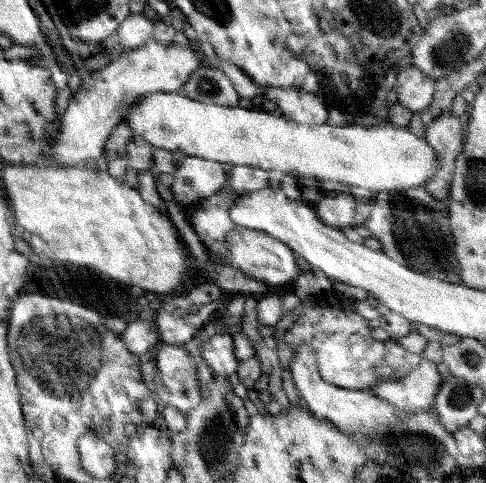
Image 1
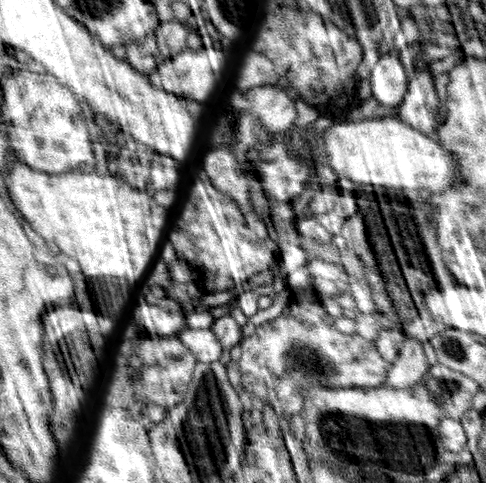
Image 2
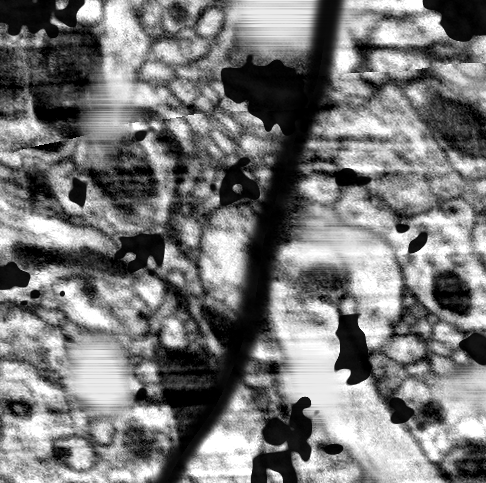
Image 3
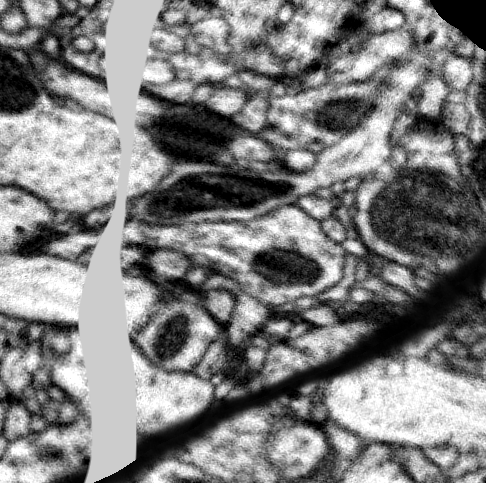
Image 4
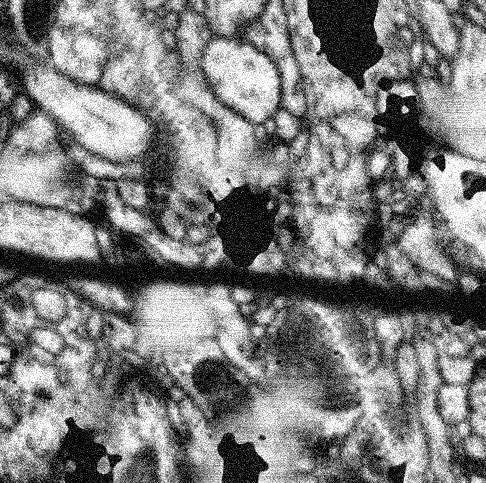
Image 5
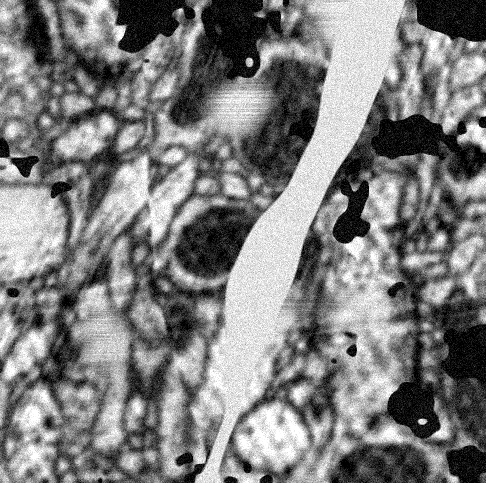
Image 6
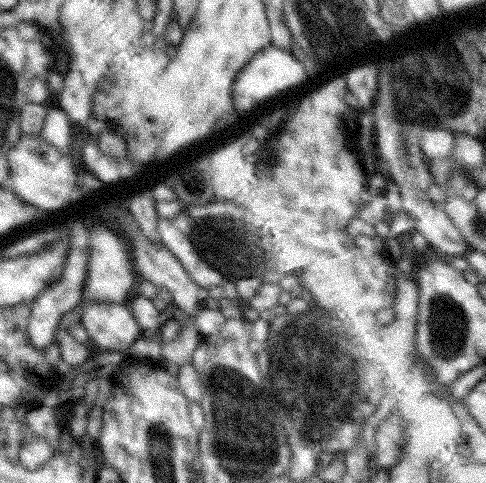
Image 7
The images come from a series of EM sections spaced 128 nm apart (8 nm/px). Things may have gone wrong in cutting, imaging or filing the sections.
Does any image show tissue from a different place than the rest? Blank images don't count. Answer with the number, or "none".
none

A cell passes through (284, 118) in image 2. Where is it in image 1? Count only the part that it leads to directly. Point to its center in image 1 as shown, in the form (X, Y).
(296, 105)

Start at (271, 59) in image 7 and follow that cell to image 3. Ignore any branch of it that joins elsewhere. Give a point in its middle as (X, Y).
(371, 306)

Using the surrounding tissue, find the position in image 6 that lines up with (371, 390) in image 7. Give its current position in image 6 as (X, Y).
(378, 115)

